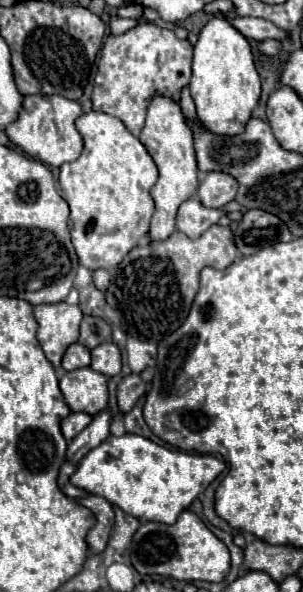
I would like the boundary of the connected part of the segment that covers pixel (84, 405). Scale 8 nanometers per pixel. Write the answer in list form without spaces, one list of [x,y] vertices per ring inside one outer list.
[[[93,368],[67,372],[59,380],[59,388],[73,412],[95,416],[107,408],[107,376],[95,372]]]

